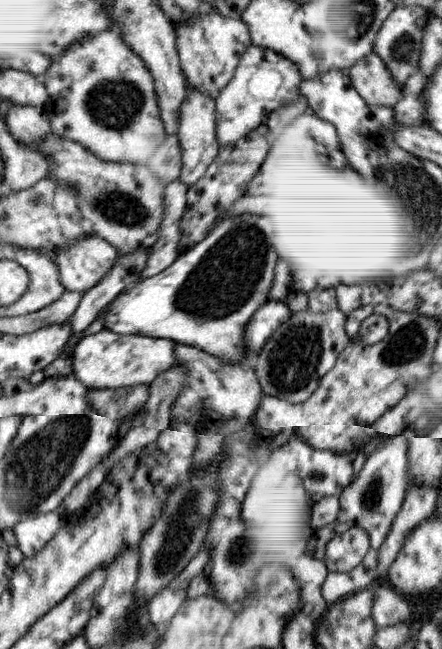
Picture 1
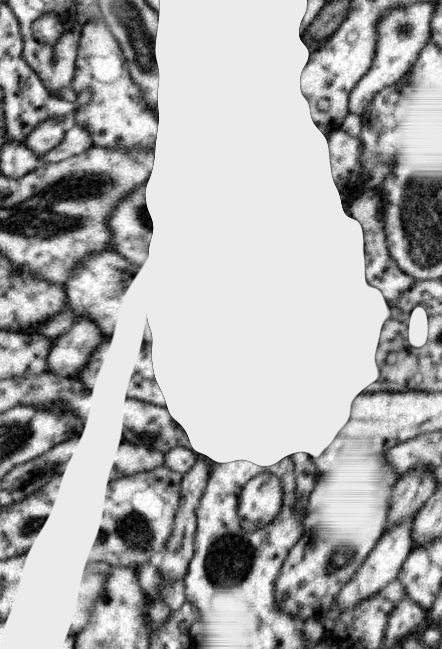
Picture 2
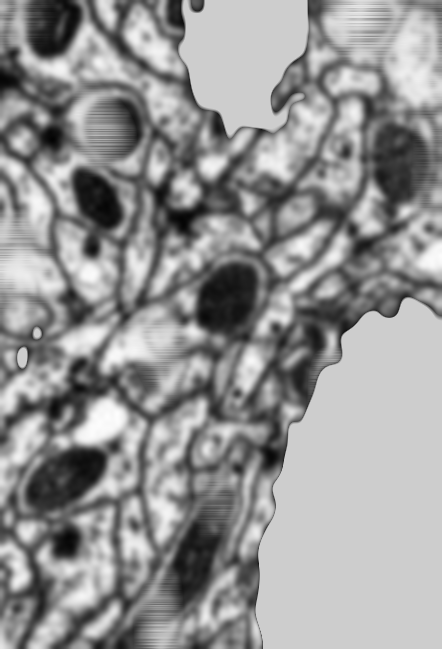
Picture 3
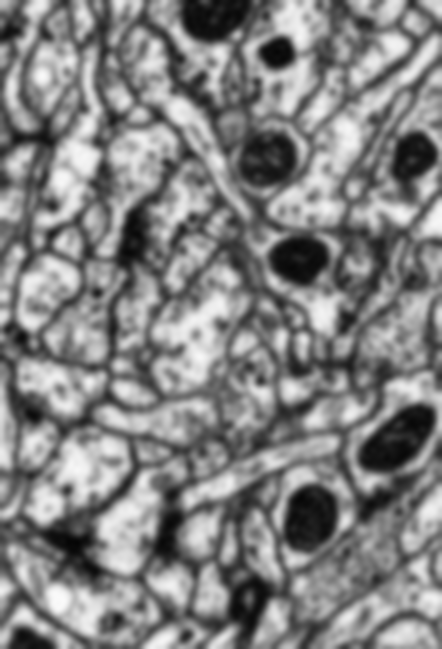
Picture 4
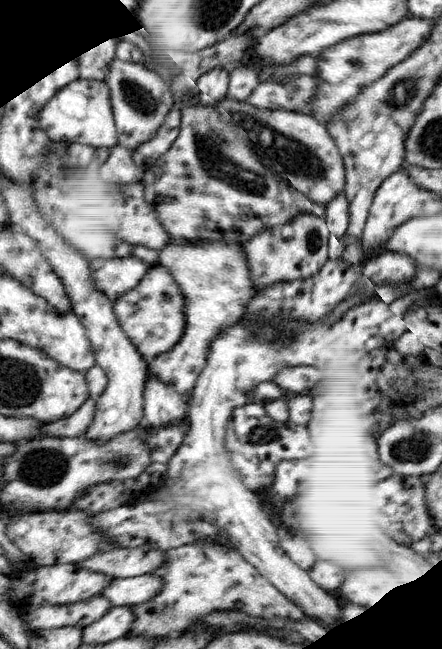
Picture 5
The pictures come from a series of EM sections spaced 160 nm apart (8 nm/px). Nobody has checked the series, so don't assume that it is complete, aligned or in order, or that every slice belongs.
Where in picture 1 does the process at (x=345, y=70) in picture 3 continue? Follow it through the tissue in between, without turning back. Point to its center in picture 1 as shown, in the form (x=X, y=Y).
(x=427, y=143)

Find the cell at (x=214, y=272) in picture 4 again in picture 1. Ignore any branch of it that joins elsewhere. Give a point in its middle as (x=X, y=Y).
(x=115, y=361)

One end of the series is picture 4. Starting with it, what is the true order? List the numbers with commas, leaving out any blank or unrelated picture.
4, 5, 2, 1, 3

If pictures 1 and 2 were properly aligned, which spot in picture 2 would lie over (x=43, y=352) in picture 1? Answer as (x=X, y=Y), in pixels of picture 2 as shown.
(x=40, y=352)

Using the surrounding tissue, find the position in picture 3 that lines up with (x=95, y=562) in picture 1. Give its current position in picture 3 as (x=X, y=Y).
(x=111, y=578)

